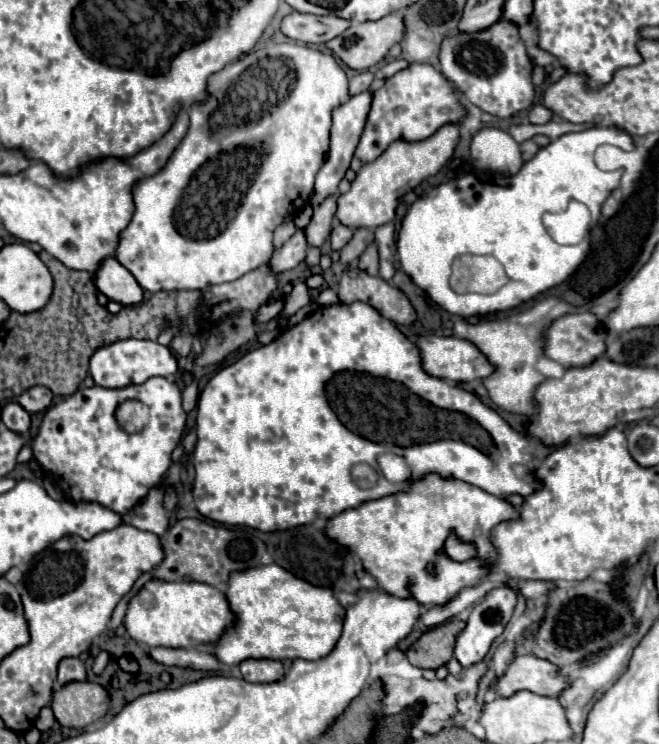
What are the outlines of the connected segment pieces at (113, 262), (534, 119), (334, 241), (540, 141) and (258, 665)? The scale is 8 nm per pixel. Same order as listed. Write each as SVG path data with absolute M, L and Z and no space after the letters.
M116 258L102 260L102 264L94 272L94 284L104 296L124 306L138 304L144 298L144 290L140 288L136 278Z
M538 104L538 106L534 106L534 108L530 110L528 120L530 120L530 124L546 124L546 122L552 120L552 112L550 112L546 106Z
M334 222L332 234L330 234L330 246L332 246L332 250L340 250L350 238L352 238L352 230L348 226L342 226L342 224Z
M534 136L534 138L526 140L526 142L522 142L522 144L520 144L522 158L524 158L524 160L530 160L530 158L532 158L540 148L544 148L548 142L550 142L550 138L546 138L546 136Z
M244 660L240 662L240 672L252 682L276 682L284 676L284 666L280 660Z

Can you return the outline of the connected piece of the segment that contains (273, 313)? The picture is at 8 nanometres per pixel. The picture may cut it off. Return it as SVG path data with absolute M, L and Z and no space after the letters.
M270 300L268 304L264 304L256 314L254 314L254 322L256 324L264 324L264 322L270 322L272 318L276 318L284 308L284 302L282 300Z

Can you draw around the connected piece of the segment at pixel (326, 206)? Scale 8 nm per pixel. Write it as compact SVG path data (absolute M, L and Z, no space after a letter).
M328 196L328 200L324 200L324 204L320 204L314 210L314 216L310 220L310 224L304 228L306 234L306 242L310 248L320 248L324 244L324 240L330 234L332 228L332 220L334 220L334 212L336 212L336 198Z

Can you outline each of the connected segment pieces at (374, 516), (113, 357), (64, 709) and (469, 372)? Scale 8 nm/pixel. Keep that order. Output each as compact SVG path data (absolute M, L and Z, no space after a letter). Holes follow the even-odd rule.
M432 474L414 482L410 492L384 496L370 500L360 508L344 510L328 520L324 532L330 540L358 556L364 570L372 574L372 578L376 578L386 592L398 598L412 596L422 606L432 606L448 602L458 594L458 590L464 586L474 586L488 574L488 564L496 558L496 548L490 544L490 530L498 522L516 516L518 510L504 498L496 498L462 480L444 480ZM450 530L456 530L462 540L474 542L478 546L478 558L468 562L452 562L446 558L440 548ZM430 562L436 564L436 576L426 572L426 564ZM410 582L424 584L424 594L410 594Z
M126 338L112 344L100 346L90 358L90 376L98 386L104 388L122 388L128 384L142 384L152 376L170 376L178 370L177 359L168 346L162 346L152 340Z
M68 682L56 686L50 708L64 728L86 728L106 716L108 692L94 682Z
M426 336L418 346L424 370L436 378L472 382L488 378L496 370L472 342L456 336Z

